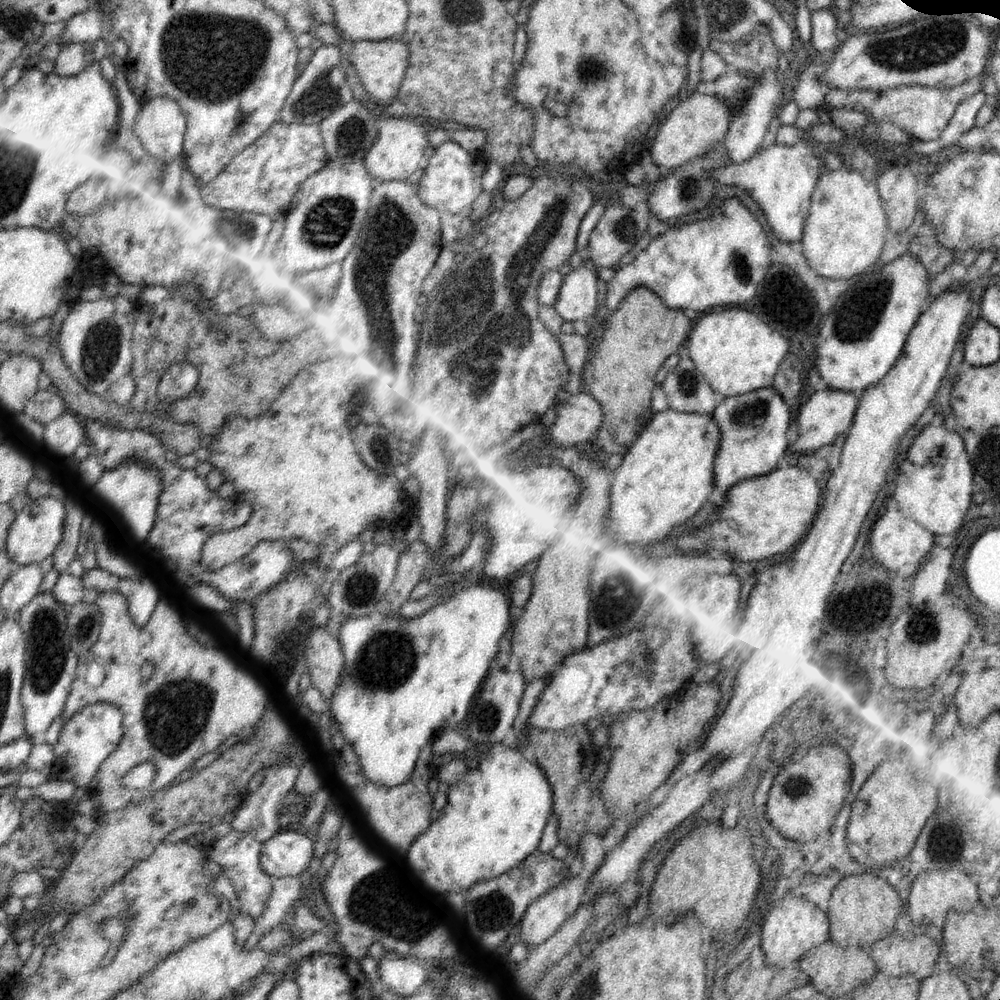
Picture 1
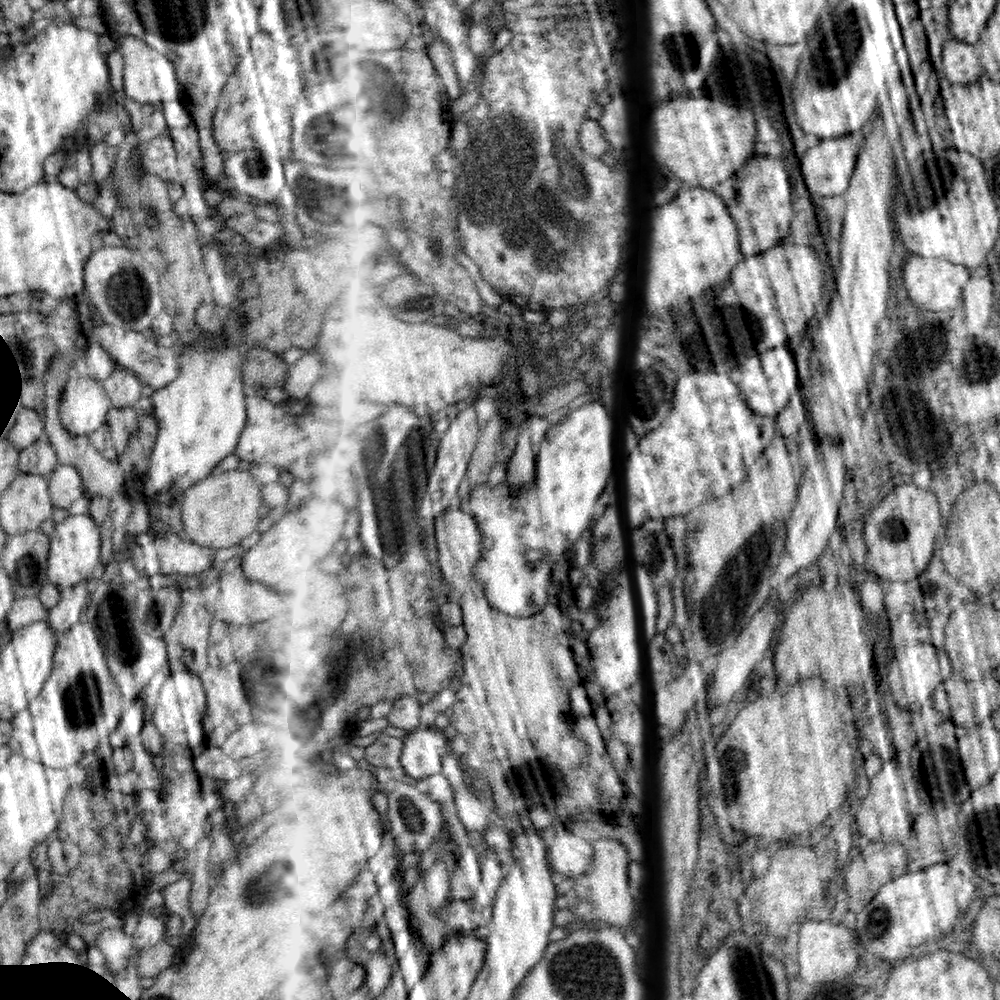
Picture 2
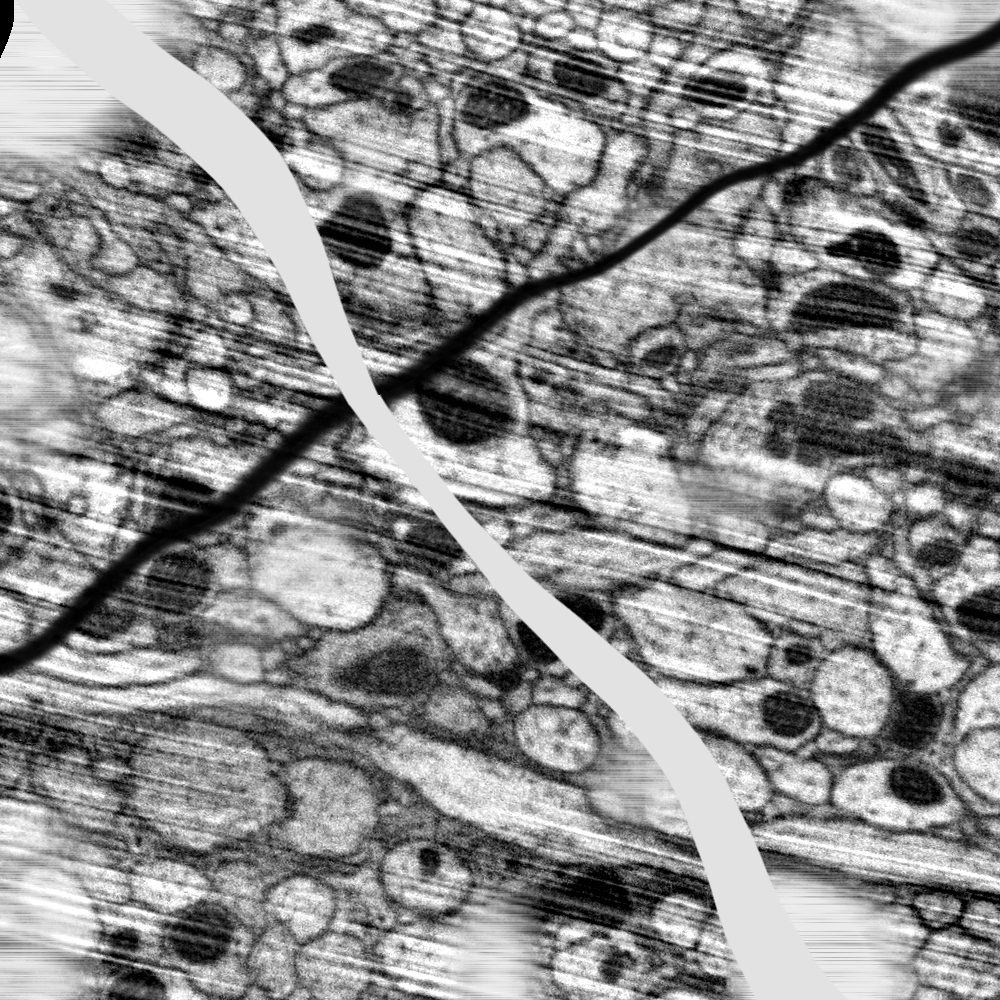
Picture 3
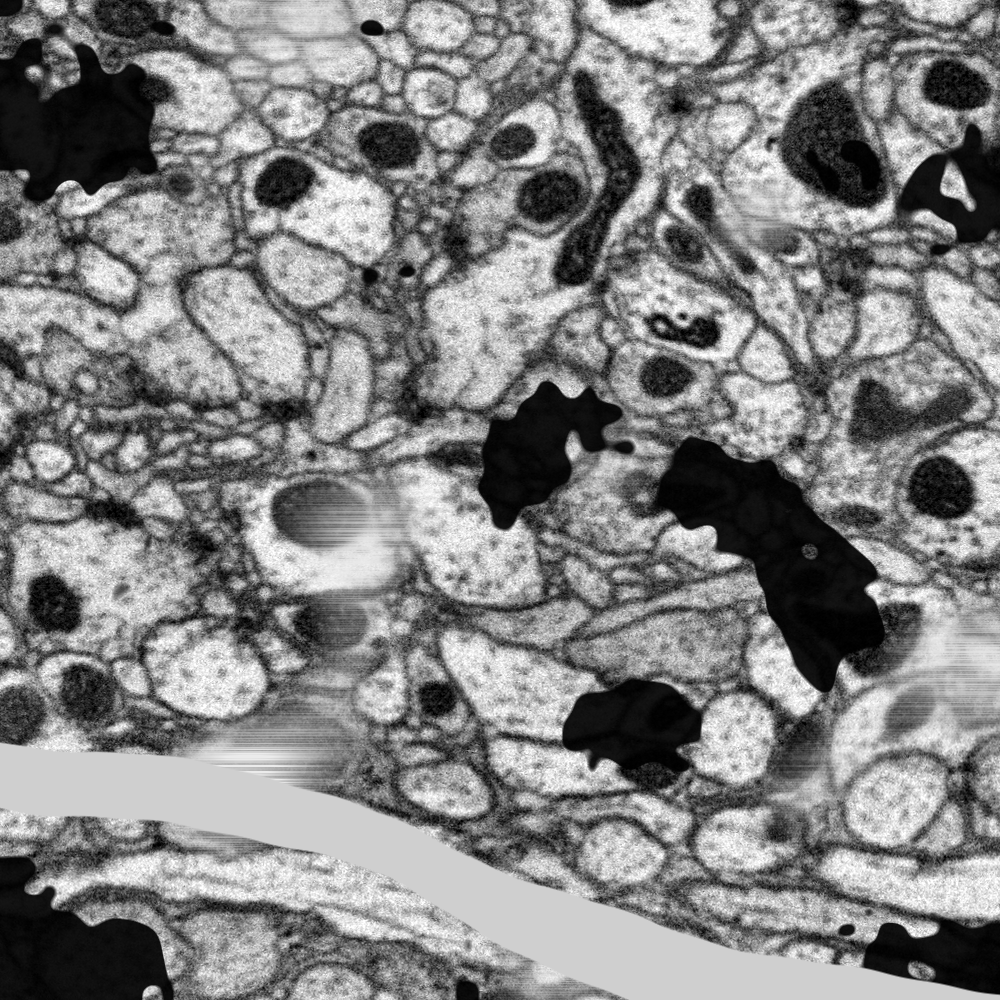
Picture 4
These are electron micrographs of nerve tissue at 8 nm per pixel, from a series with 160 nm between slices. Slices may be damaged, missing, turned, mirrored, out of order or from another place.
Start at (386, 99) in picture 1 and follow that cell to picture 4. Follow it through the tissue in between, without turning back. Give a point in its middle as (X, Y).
(831, 331)

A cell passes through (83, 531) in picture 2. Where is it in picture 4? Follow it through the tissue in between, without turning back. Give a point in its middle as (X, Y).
(292, 114)

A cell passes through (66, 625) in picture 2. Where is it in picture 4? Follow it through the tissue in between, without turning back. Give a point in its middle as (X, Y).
(247, 135)

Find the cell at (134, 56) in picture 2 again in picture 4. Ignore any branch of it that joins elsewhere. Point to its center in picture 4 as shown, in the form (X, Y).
(731, 124)

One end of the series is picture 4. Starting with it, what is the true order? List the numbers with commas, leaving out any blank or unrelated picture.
4, 3, 1, 2

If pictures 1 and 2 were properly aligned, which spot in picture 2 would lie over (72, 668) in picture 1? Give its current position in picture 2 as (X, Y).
(154, 659)

